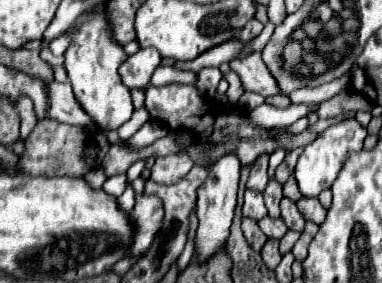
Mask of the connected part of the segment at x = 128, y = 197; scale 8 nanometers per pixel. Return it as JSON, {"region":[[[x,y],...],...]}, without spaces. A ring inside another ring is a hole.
{"region":[[[131,183],[127,185],[125,193],[117,199],[117,203],[119,203],[119,207],[121,207],[123,211],[131,211],[131,209],[133,209],[133,205],[135,205],[135,191],[133,191],[133,185],[131,185]]]}

